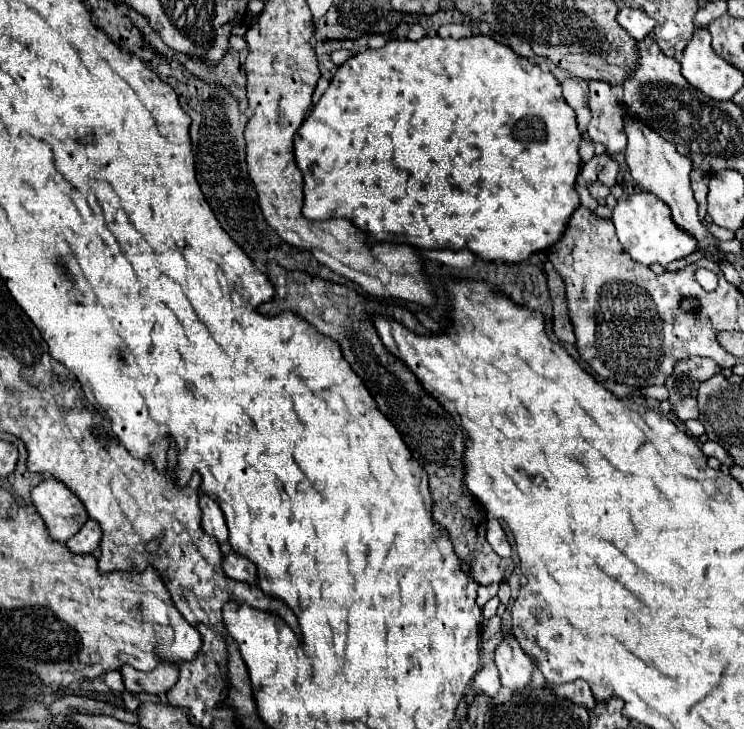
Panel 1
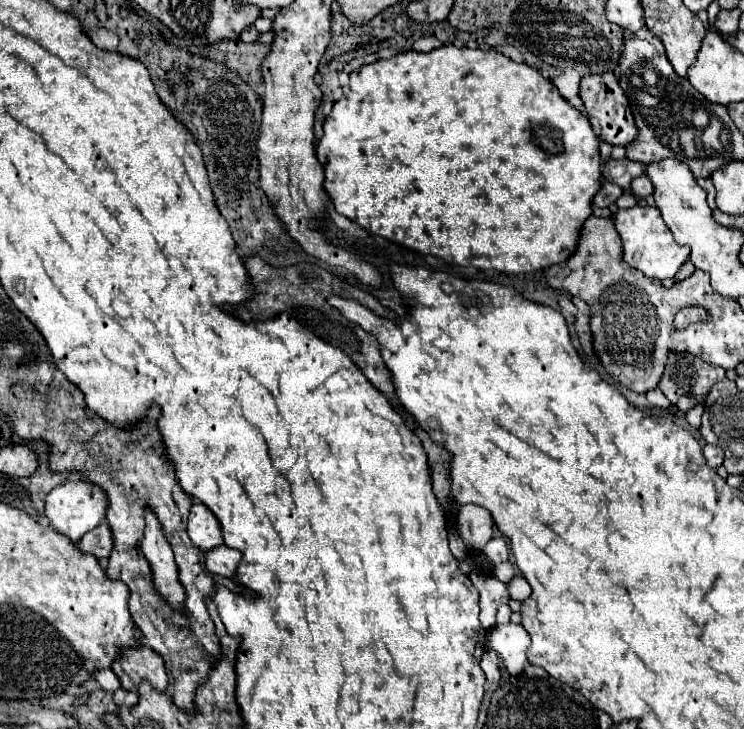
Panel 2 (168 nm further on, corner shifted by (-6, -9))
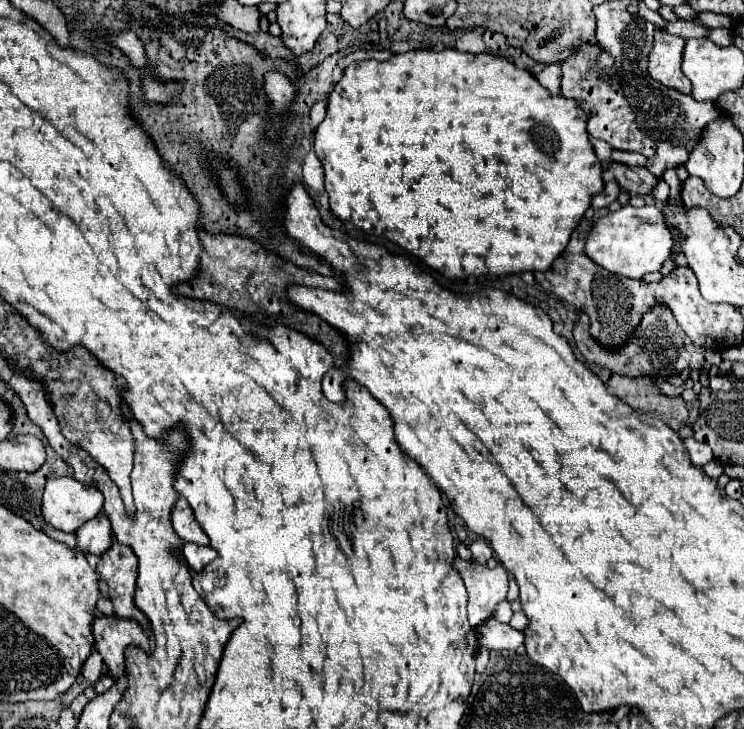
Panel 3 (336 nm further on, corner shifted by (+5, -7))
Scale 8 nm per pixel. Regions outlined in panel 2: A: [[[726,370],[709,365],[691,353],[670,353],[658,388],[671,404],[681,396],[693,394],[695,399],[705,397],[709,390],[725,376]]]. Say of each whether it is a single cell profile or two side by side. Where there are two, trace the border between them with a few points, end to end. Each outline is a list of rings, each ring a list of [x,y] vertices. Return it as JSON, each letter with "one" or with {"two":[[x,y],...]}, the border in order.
{"A":"one"}

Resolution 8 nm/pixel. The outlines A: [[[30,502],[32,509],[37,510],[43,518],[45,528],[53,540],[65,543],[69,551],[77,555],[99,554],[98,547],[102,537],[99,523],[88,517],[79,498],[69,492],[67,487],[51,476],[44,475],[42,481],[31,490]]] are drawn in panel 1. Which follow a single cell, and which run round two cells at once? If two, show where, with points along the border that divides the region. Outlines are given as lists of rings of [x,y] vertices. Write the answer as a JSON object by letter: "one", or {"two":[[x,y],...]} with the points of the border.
{"A":{"two":[[90,518],[77,530],[64,542]]}}

